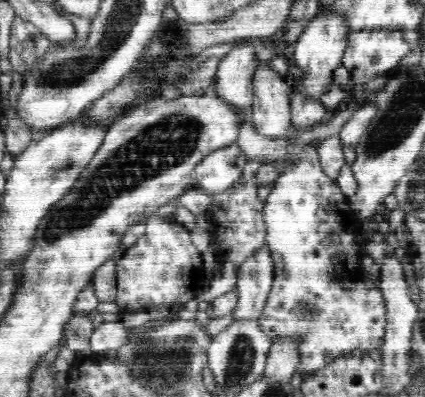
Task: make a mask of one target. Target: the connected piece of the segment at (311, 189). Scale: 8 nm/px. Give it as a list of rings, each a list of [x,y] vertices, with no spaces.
[[[250,38],[249,40],[242,39],[242,41],[245,42],[236,45],[228,54],[224,56],[222,60],[220,60],[218,70],[215,74],[213,84],[209,88],[209,92],[211,94],[218,95],[218,97],[224,98],[226,101],[229,101],[230,103],[234,103],[234,105],[236,105],[236,109],[238,109],[238,113],[240,113],[240,117],[242,117],[242,126],[240,128],[239,137],[235,143],[241,147],[241,150],[246,155],[247,160],[260,160],[260,162],[262,162],[262,165],[272,165],[273,163],[278,163],[279,161],[292,161],[290,168],[284,168],[284,170],[280,172],[280,176],[272,185],[272,190],[265,200],[266,204],[263,207],[263,221],[267,227],[267,238],[265,239],[265,244],[267,246],[267,250],[271,252],[270,258],[271,264],[273,266],[274,282],[267,299],[267,304],[264,306],[262,314],[259,316],[258,322],[259,328],[262,329],[262,332],[266,333],[266,336],[269,338],[269,340],[288,340],[288,338],[297,340],[295,348],[298,348],[299,352],[298,365],[300,365],[300,372],[302,372],[302,376],[304,376],[306,380],[310,380],[310,378],[314,378],[314,376],[318,374],[318,371],[322,370],[324,366],[334,363],[336,360],[344,358],[344,356],[350,356],[350,354],[353,354],[356,352],[356,350],[380,350],[381,346],[384,345],[385,330],[388,326],[386,317],[387,300],[385,299],[383,290],[378,290],[378,288],[370,288],[370,292],[368,292],[368,288],[366,288],[366,270],[362,268],[361,259],[365,255],[363,252],[363,246],[368,242],[368,239],[365,238],[364,230],[359,230],[363,228],[365,220],[356,218],[356,215],[354,215],[352,207],[350,206],[349,199],[344,194],[342,194],[342,191],[340,190],[336,180],[331,180],[326,174],[324,174],[320,166],[317,150],[314,149],[310,143],[290,141],[290,134],[289,139],[286,139],[286,136],[284,136],[271,140],[264,136],[259,136],[258,133],[254,132],[254,128],[251,128],[253,76],[257,62],[260,60],[257,56],[258,48],[256,48],[258,47],[258,41],[254,38]]]

